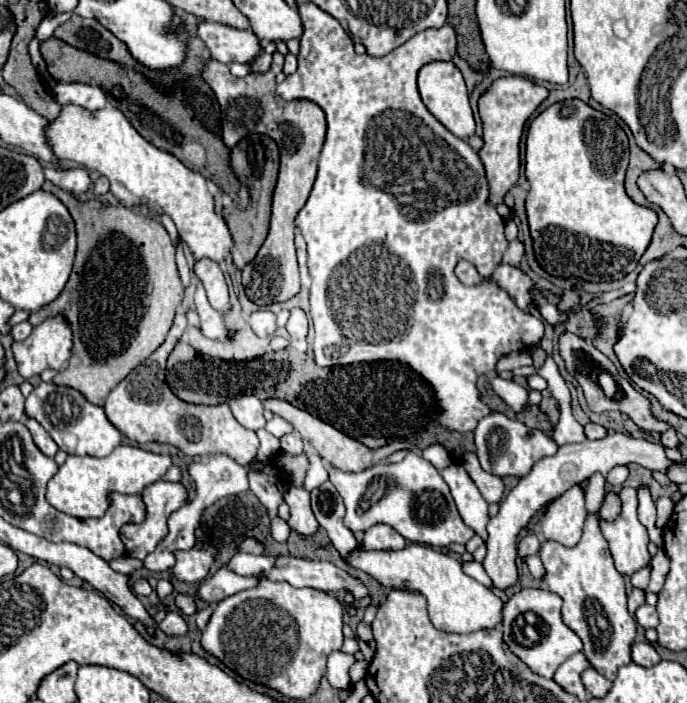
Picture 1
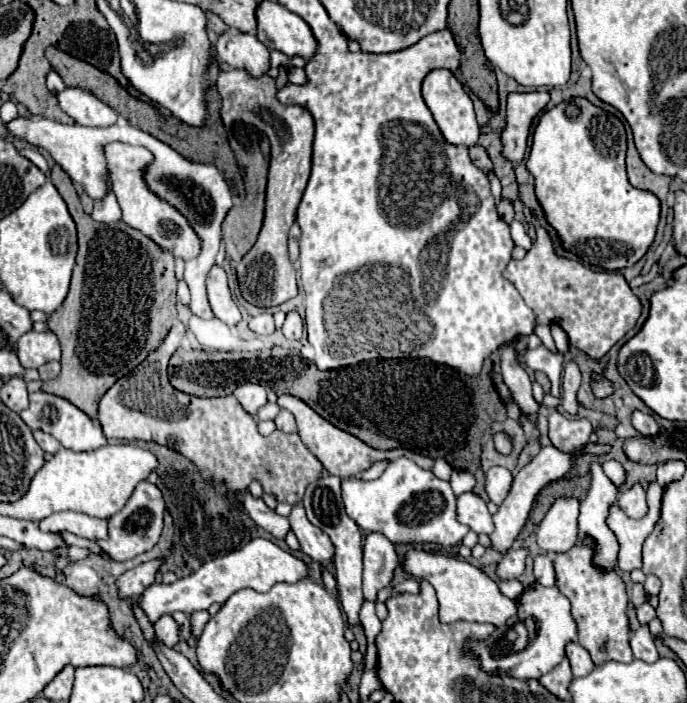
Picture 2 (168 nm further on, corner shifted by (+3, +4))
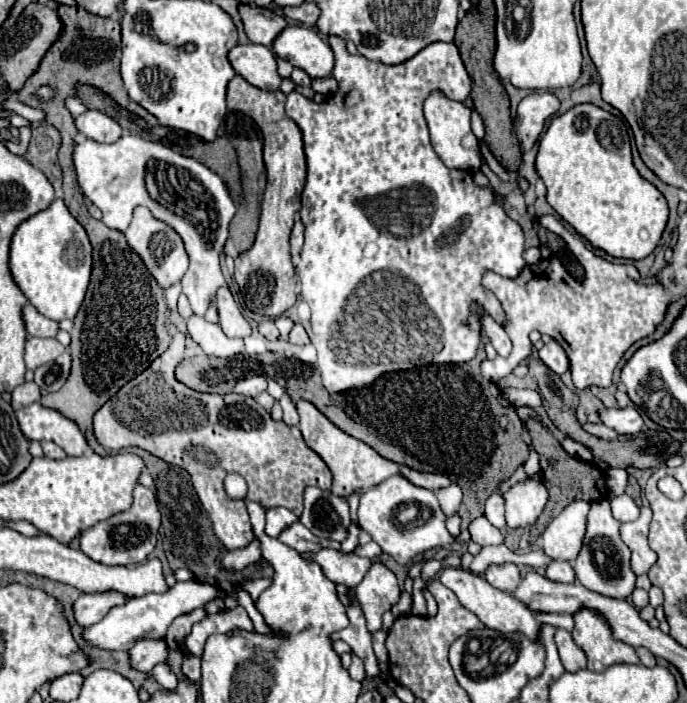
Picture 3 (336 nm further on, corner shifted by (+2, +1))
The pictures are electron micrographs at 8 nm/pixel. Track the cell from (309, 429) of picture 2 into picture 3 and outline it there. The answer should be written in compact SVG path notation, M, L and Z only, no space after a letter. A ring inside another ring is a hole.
M299 400L297 402L297 412L301 416L301 424L299 424L299 430L307 442L307 446L321 456L321 460L329 466L331 474L333 474L333 486L331 486L331 492L335 496L349 496L353 490L369 490L373 484L379 484L381 480L401 472L405 478L413 480L413 484L417 486L423 486L423 488L429 488L429 490L439 490L443 486L449 486L449 478L445 474L431 474L431 472L419 472L419 470L413 470L409 466L403 466L403 464L397 464L397 462L391 462L383 456L379 456L371 446L367 446L365 442L345 434L343 430L339 430L335 424L331 424L313 404L309 404L307 400Z

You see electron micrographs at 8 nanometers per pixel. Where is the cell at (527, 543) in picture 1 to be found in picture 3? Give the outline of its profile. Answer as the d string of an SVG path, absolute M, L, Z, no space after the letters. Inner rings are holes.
M491 564L485 572L485 578L493 588L503 590L503 592L515 592L517 584L521 582L517 564L501 564L501 566Z

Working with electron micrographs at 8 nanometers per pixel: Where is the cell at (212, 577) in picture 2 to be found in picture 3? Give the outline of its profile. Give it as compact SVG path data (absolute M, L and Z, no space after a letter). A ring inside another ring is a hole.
M197 578L193 580L187 580L187 582L177 582L173 588L169 588L167 592L151 592L151 594L145 594L141 598L131 598L125 606L117 606L117 608L111 608L109 614L89 626L85 630L85 640L91 642L93 646L97 648L107 648L107 650L129 650L133 648L133 644L141 638L163 638L169 624L185 614L185 612L191 612L191 610L197 610L197 608L205 608L211 600L215 598L233 598L239 602L239 606L243 606L245 610L249 610L249 592L241 586L243 582L237 582L233 592L227 592L223 590L219 584L209 584L209 582L201 582Z

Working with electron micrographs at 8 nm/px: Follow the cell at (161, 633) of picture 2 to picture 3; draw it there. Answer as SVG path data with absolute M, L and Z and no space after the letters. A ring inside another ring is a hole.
M145 638L145 640L139 640L131 650L131 662L137 670L141 672L151 672L155 664L159 662L165 662L169 658L169 648L167 648L167 642L165 638Z

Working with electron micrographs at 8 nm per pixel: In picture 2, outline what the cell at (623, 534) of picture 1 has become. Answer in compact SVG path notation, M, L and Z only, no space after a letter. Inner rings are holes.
M656 482L647 488L648 512L642 519L630 519L624 511L616 505L610 509L608 527L614 531L620 543L618 553L618 569L620 571L634 571L642 567L642 543L652 533L661 513L663 488Z

